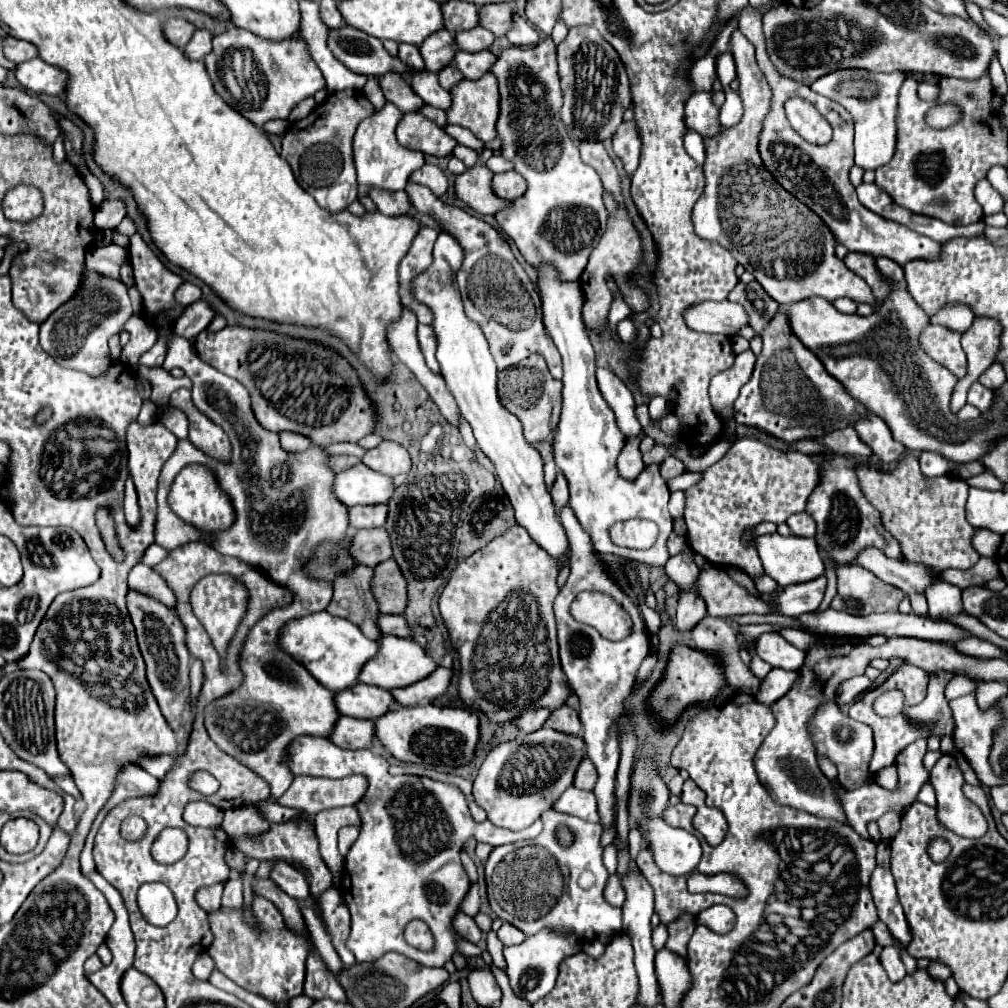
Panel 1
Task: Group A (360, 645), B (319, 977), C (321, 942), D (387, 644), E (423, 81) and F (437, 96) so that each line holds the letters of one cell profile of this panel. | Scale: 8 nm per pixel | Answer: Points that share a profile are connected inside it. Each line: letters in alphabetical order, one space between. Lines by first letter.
A
B
C
D
E F

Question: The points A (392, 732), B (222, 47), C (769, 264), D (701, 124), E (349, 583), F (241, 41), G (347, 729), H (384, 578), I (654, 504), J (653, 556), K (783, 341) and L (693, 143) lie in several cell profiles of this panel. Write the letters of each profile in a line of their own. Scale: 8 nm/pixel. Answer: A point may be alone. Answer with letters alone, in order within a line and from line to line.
A
B F
C
D
E
G
H
I J
K
L

